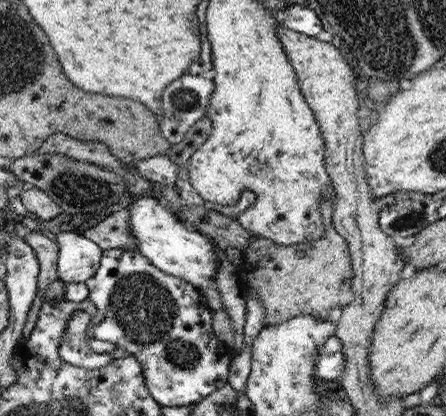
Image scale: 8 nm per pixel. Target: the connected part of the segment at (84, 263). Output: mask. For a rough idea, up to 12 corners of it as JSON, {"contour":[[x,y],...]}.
{"contour":[[61,231],[58,278],[85,283],[102,249],[82,231]]}

